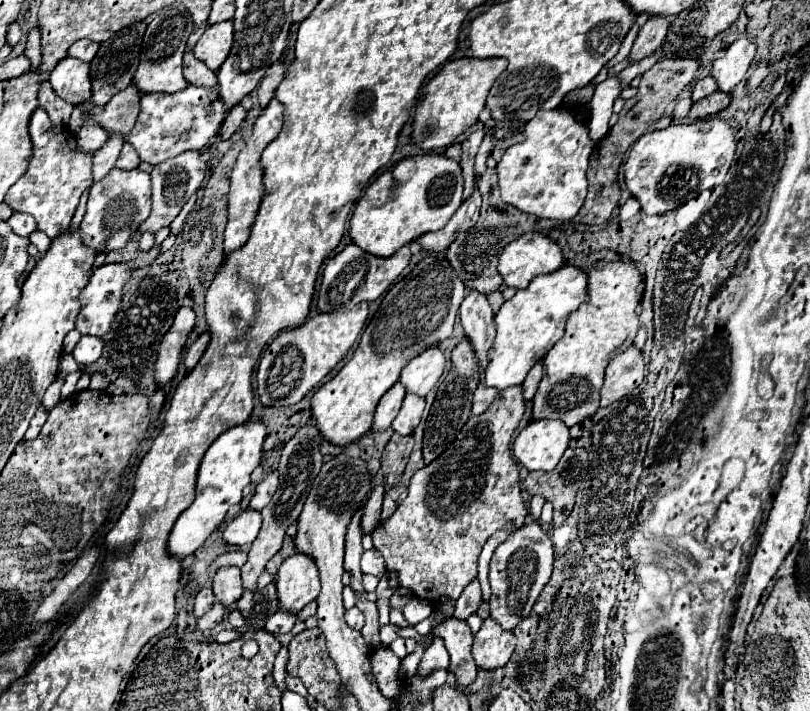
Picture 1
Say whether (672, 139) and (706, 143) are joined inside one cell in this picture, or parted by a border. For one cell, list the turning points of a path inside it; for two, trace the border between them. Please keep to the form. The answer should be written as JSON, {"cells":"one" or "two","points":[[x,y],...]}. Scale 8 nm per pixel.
{"cells":"one","points":[[694,154]]}

